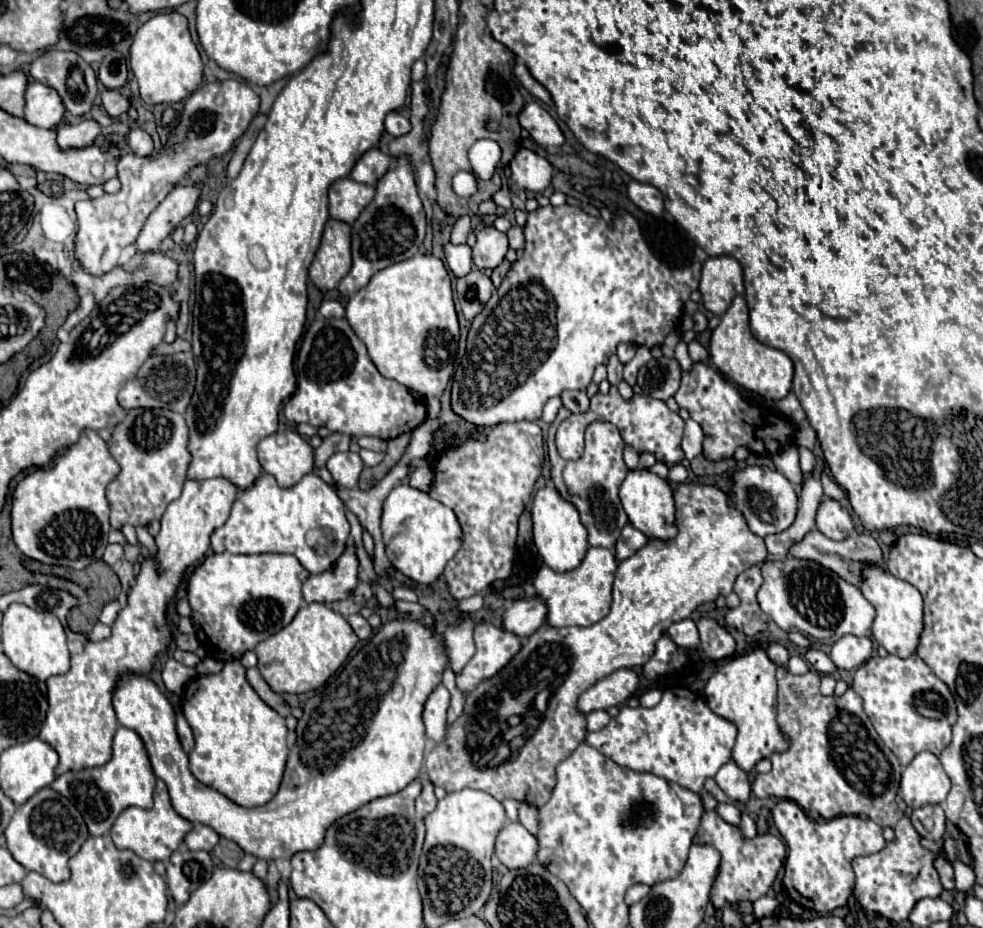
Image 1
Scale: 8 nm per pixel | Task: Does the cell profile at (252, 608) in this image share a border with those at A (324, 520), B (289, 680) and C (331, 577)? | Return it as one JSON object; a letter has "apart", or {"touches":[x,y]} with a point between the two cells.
{"A":{"touches":[266,553]},"B":{"touches":[279,629]},"C":{"touches":[301,589]}}

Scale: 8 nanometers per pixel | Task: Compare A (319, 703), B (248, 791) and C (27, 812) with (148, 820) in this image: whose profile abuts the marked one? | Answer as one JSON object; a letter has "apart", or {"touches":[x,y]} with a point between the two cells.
{"A":{"touches":[172,804]},"B":"apart","C":"apart"}

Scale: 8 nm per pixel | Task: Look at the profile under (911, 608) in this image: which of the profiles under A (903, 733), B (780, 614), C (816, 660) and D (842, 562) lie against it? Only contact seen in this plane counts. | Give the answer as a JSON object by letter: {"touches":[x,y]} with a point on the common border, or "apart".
{"A":{"touches":[900,656]},"B":{"touches":[872,607]},"C":"apart","D":{"touches":[862,564]}}

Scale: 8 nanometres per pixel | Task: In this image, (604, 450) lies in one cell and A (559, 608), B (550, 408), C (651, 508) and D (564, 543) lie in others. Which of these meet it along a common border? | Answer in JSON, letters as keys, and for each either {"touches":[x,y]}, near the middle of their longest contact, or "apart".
{"A":{"touches":[602,546]},"B":{"touches":[556,415]},"C":{"touches":[620,500]},"D":{"touches":[576,511]}}

